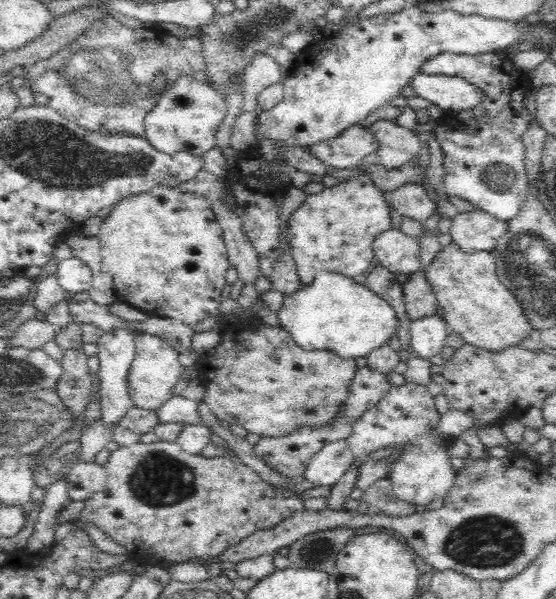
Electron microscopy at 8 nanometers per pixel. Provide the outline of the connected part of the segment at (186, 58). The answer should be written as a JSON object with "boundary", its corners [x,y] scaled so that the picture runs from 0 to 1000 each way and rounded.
{"boundary":[[[209,27],[174,32],[149,58],[81,100],[67,100],[45,122],[63,160],[63,172],[94,179],[142,212],[173,222],[210,222],[261,230],[261,199],[284,165],[315,134],[333,124],[376,140],[372,104],[365,93],[365,53],[340,63],[318,63],[297,52],[223,43]]]}

